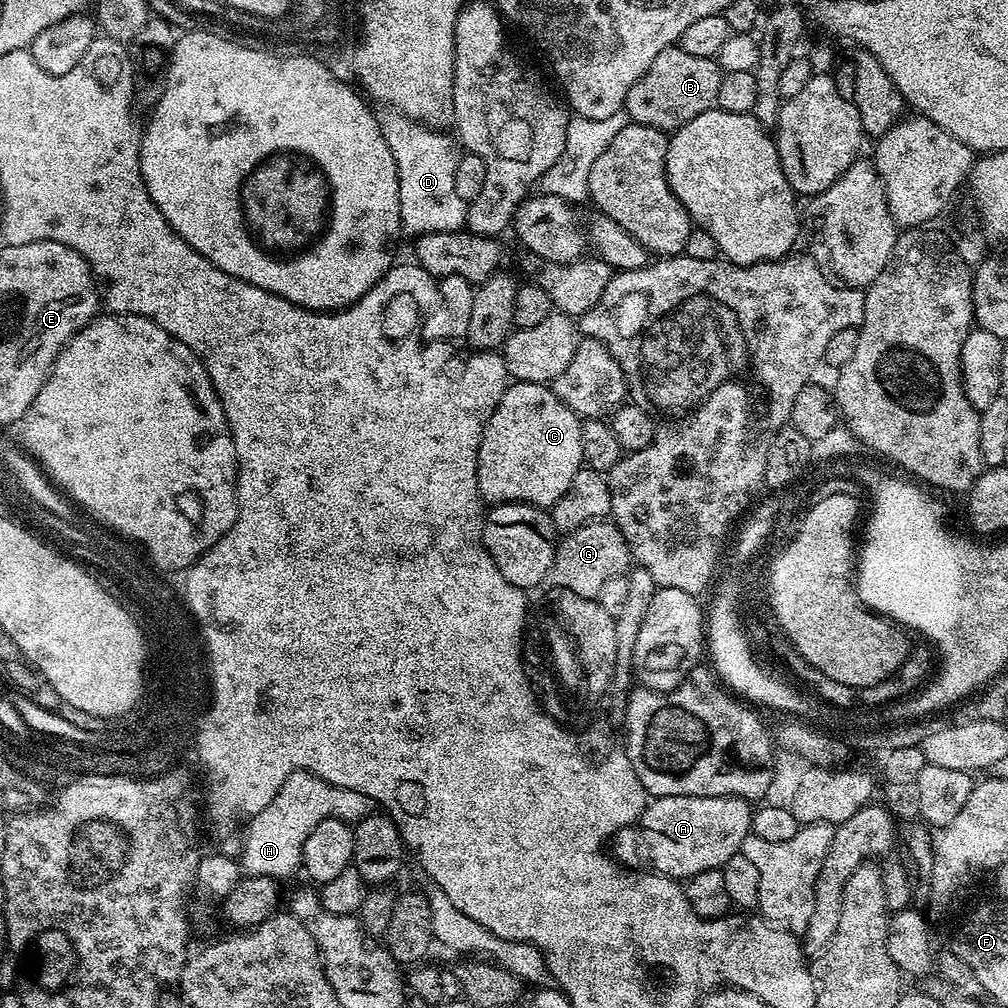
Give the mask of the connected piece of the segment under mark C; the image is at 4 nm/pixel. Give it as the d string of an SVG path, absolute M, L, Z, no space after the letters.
M512 382L509 383L508 389L502 394L502 398L498 402L496 409L488 414L488 421L482 430L480 448L476 453L478 454L478 486L480 487L481 497L483 497L489 505L533 504L535 508L548 510L551 509L554 502L558 502L558 498L562 498L562 494L566 494L566 490L570 490L570 482L574 482L574 474L578 474L578 470L584 464L584 451L582 450L582 420L581 417L574 414L574 410L570 410L570 406L566 406L566 402L562 402L553 394L548 384Z

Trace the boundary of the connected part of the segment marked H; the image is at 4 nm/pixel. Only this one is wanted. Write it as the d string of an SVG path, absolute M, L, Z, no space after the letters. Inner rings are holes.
M298 771L290 774L286 778L286 782L282 782L282 786L274 794L270 806L266 806L266 810L262 810L257 816L254 816L243 833L243 871L249 876L270 876L273 878L288 876L295 868L297 871L301 867L300 855L302 854L302 846L306 842L310 830L314 830L314 826L318 826L318 822L322 822L323 820L355 822L361 816L373 815L373 812L374 802L366 794L358 794L354 790L346 790L345 788L328 784L321 776L315 776L313 772Z

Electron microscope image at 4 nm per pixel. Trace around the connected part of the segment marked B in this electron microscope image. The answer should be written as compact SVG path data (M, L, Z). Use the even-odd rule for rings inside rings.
M679 46L667 48L650 62L650 70L630 86L623 111L627 112L631 123L671 134L690 122L690 118L698 118L698 114L716 107L721 75L722 69L715 59L697 58L695 54L686 54Z

